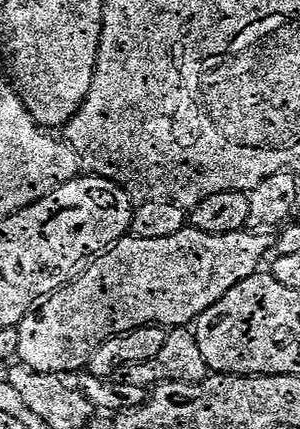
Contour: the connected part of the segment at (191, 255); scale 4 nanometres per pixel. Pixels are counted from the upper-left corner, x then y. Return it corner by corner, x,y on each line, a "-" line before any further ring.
185,226
178,234
170,234
170,238
124,236
108,251
95,257
75,279
52,293
25,316
18,326
19,363
25,364
33,372
63,377
66,372
76,374
87,369
94,350
98,350
98,346
112,336
144,328
147,324
163,326
168,330
191,325
227,292
234,290
234,286
261,271
260,263
264,255
270,252
270,240
252,231
231,232
223,236
206,234
197,228

